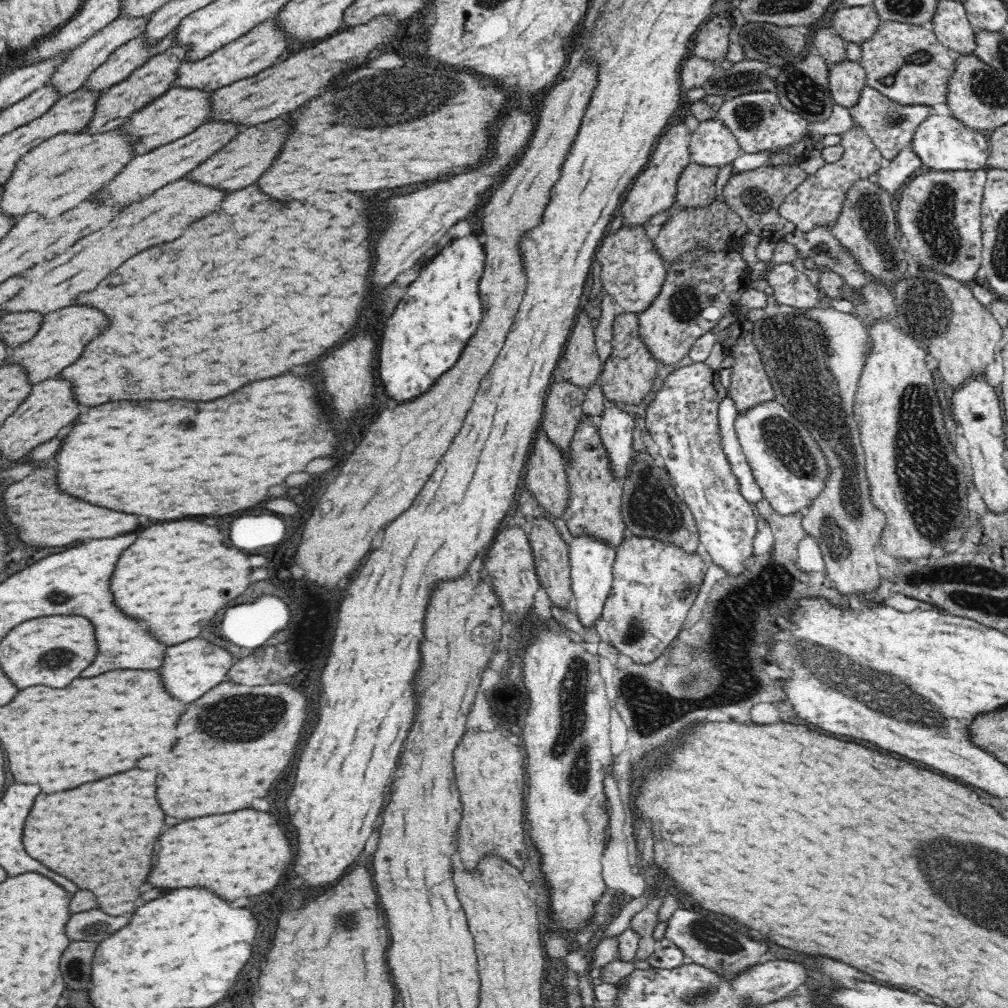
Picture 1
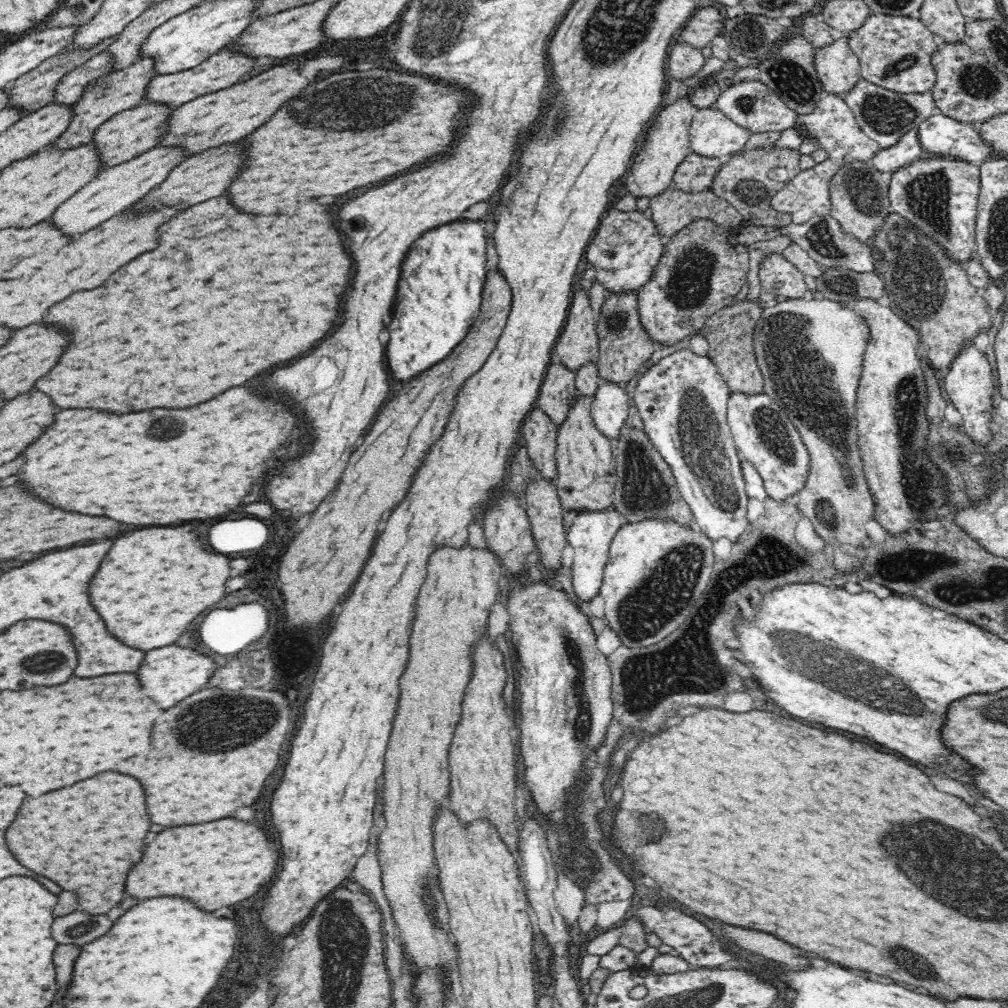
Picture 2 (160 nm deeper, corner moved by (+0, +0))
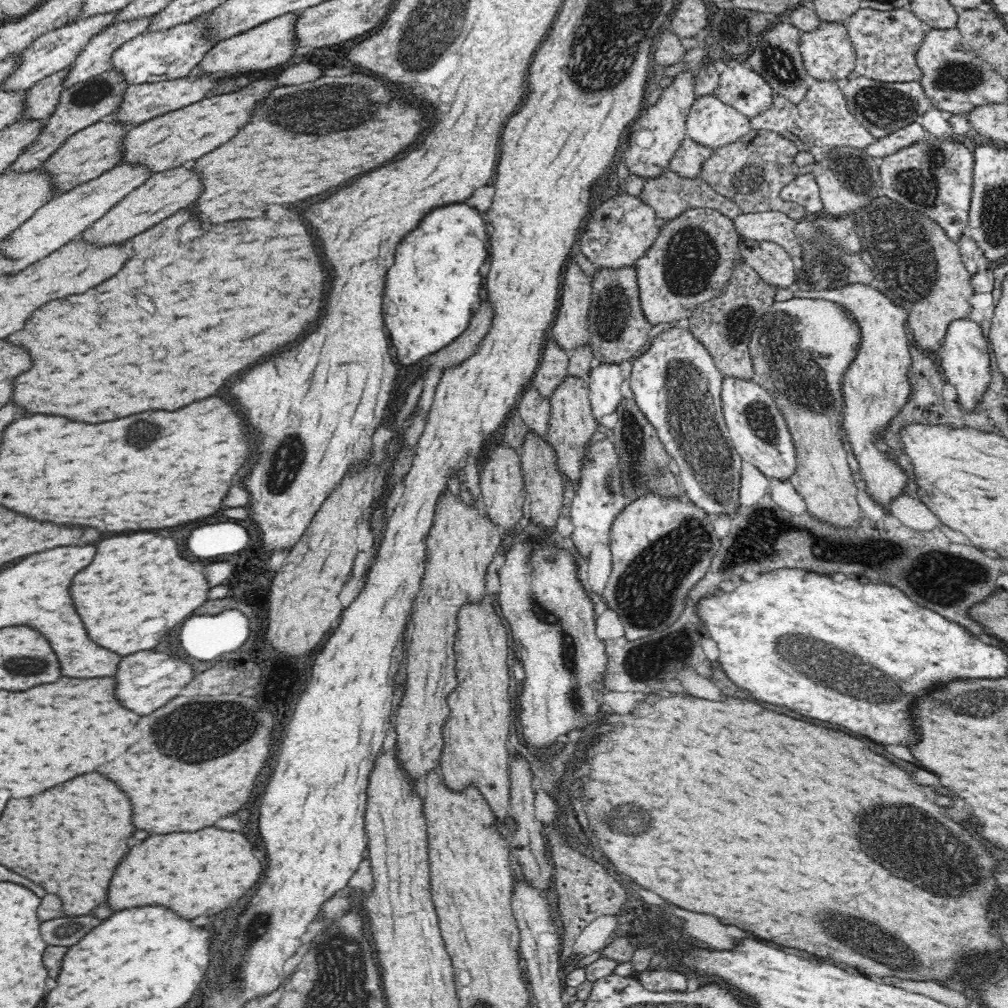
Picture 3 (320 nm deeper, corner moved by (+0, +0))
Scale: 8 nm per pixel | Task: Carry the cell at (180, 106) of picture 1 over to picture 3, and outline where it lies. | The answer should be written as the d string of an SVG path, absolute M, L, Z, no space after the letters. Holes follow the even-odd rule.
M102 120L79 130L68 136L52 156L48 156L38 168L34 171L46 173L50 177L52 185L52 196L64 194L80 184L98 178L101 174L108 172L120 163L122 158L122 138L130 126L110 123L108 120Z

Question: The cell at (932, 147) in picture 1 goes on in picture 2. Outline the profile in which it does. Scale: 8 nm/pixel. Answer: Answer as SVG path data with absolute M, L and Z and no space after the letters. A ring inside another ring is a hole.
M936 112L918 126L919 139L926 153L942 154L956 160L982 165L991 158L988 145L982 140L976 126L964 126L959 120Z

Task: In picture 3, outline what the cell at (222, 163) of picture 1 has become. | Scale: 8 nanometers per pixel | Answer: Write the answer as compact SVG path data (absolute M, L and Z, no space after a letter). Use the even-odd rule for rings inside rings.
M180 166L176 170L168 170L168 172L151 174L150 178L144 180L144 184L140 184L126 197L120 198L119 202L116 202L116 205L108 210L103 218L92 222L84 233L78 236L77 240L96 245L96 247L118 244L122 240L128 240L128 238L148 230L150 226L158 224L160 220L176 214L180 208L190 206L200 196L200 192L202 192L200 178L184 166Z

